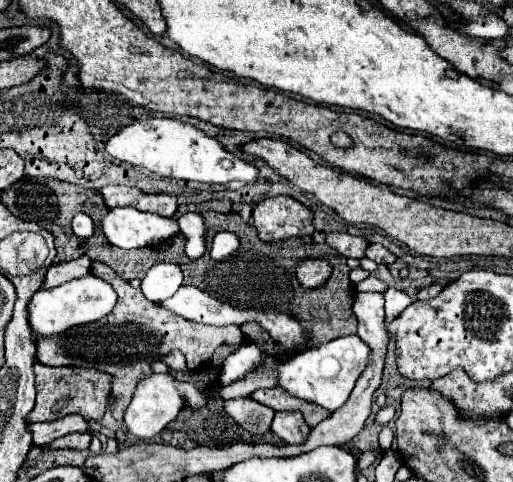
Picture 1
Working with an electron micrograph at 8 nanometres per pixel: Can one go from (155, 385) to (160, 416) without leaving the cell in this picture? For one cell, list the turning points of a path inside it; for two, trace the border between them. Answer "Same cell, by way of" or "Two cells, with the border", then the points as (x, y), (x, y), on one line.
Same cell, by way of (162, 401)

